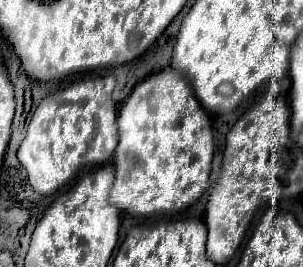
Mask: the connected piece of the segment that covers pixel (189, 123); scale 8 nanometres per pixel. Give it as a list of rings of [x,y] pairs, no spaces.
[[[165,68],[157,74],[151,74],[143,82],[139,82],[133,88],[133,94],[129,94],[127,102],[123,104],[119,112],[119,146],[115,150],[115,184],[111,188],[111,204],[119,210],[133,214],[133,216],[145,216],[155,212],[177,212],[181,208],[187,208],[195,204],[201,194],[209,186],[209,172],[211,172],[211,160],[213,160],[213,128],[207,112],[201,108],[199,100],[193,96],[193,88],[189,88],[189,82],[185,76],[181,76],[173,68]]]

